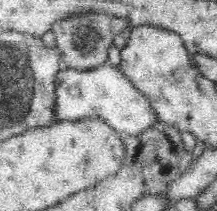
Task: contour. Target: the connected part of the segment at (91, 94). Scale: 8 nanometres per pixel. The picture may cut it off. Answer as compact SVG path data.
M108 62L89 70L71 69L64 65L55 76L52 115L57 122L102 116L107 124L125 137L141 134L157 119L143 94Z

